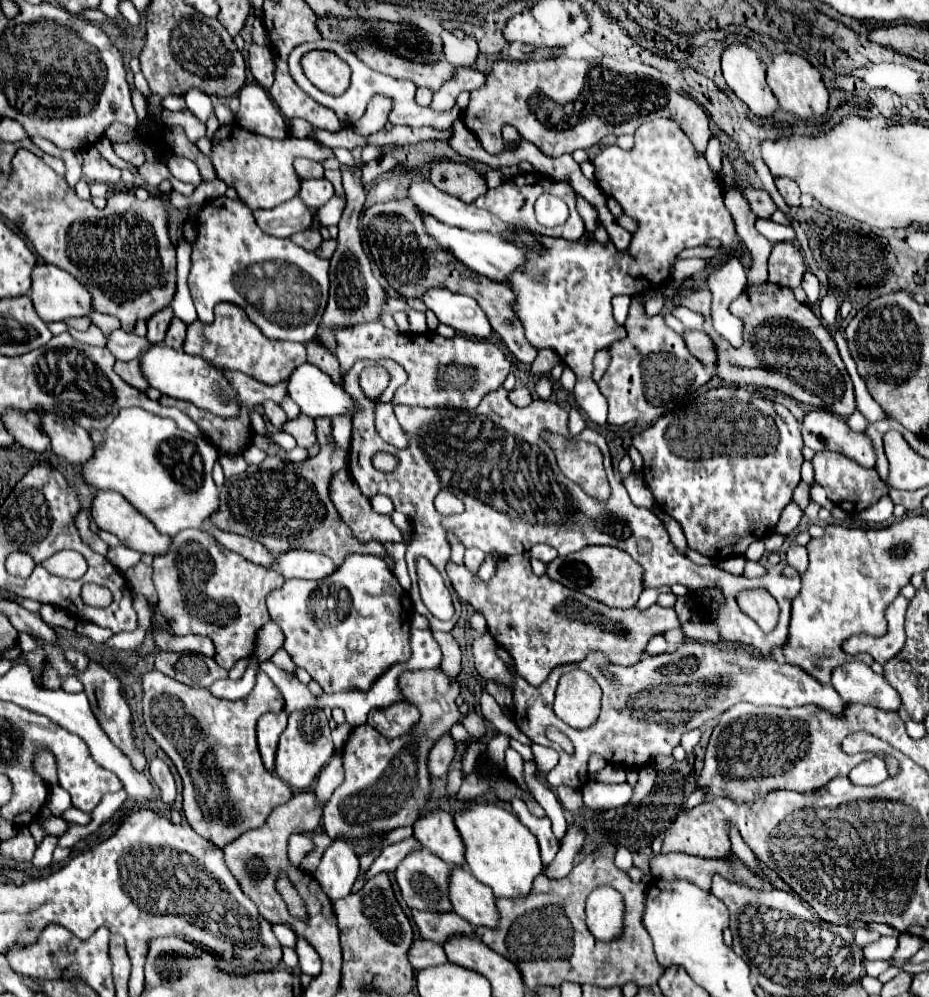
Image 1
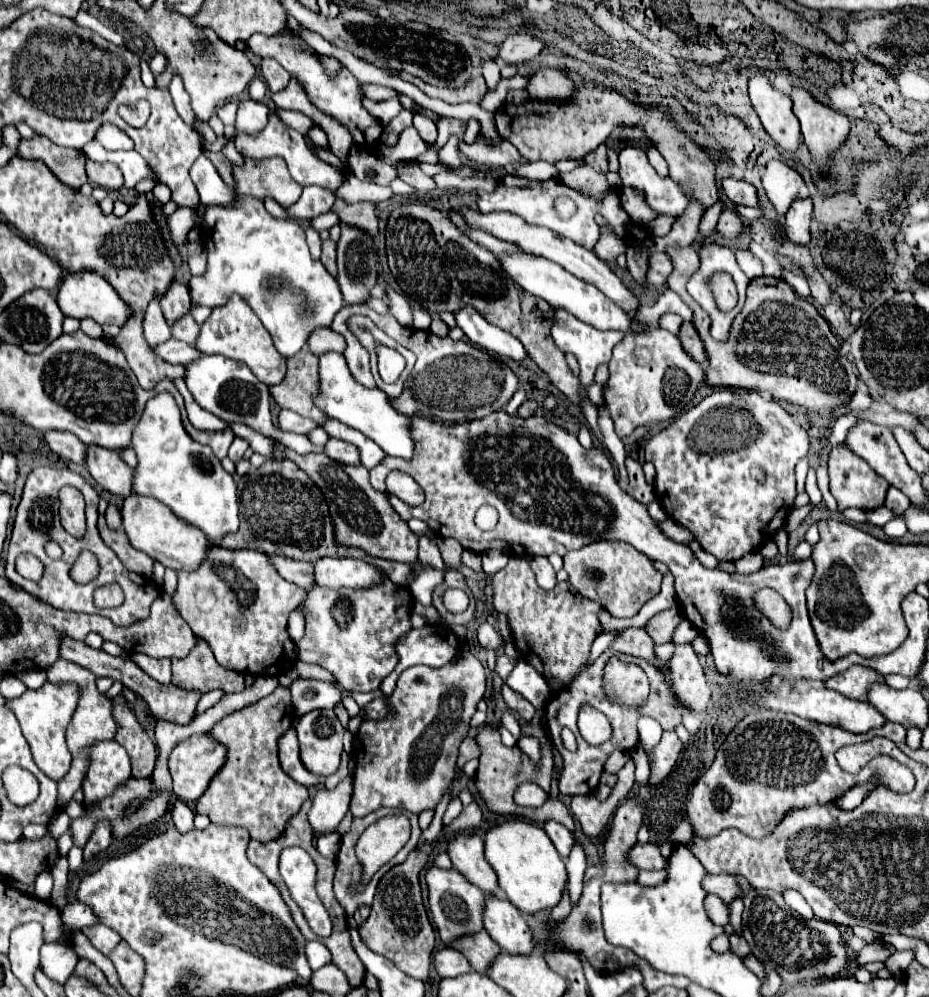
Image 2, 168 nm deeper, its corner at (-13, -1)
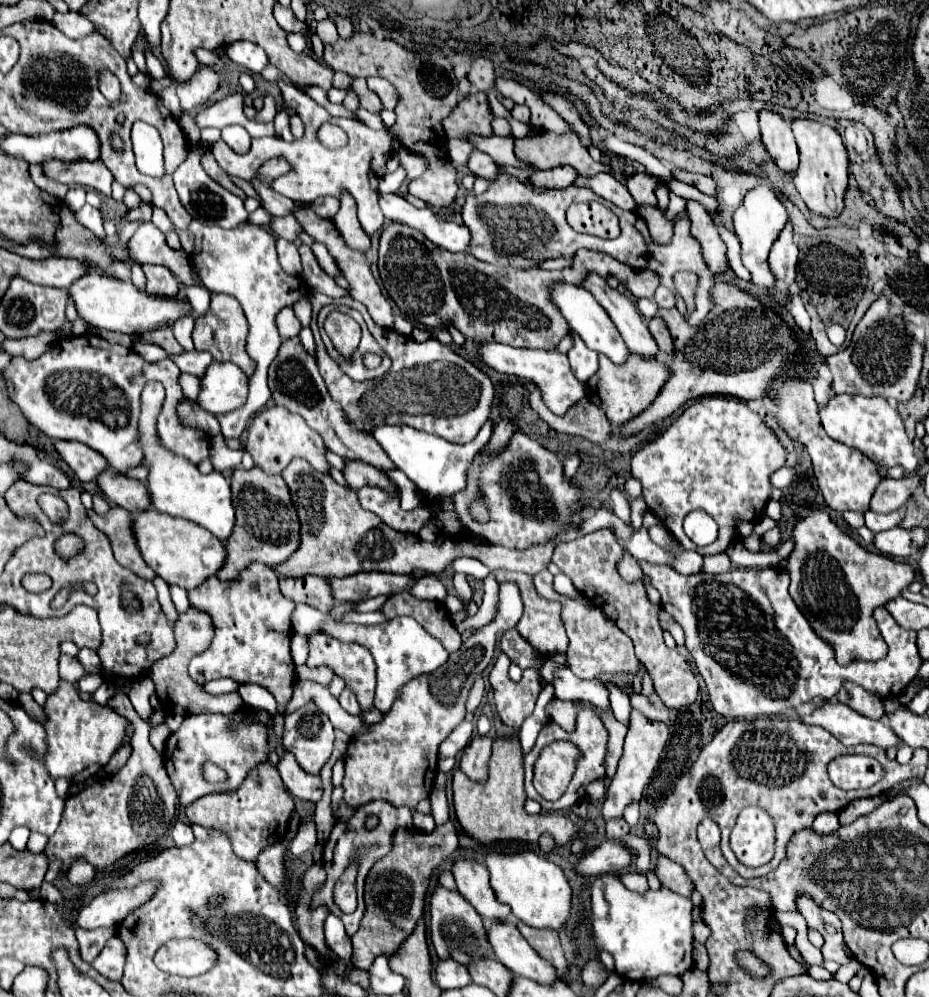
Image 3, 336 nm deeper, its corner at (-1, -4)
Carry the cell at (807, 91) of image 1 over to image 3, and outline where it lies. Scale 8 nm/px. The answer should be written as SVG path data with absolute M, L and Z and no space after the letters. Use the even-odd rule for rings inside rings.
M795 119L791 123L801 163L797 173L793 175L793 183L805 201L805 205L823 217L839 217L845 207L845 191L849 185L849 157L839 133L823 123L809 119Z

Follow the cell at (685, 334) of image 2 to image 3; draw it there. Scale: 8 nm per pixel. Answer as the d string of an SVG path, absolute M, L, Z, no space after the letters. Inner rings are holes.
M655 315L653 319L649 319L649 331L651 331L655 343L659 345L659 349L671 355L673 353L673 339L671 339L671 333L669 333L665 321Z

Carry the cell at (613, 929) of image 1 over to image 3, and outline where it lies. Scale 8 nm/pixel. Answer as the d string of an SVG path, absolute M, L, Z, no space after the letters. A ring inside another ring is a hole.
M601 875L591 885L593 941L615 959L615 971L629 981L657 979L663 973L683 975L693 967L693 903L667 887L645 895L625 889L617 875Z

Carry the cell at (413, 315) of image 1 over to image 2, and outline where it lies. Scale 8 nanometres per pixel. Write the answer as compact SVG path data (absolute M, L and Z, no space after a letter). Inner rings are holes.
M416 308L413 311L413 327L417 330L429 330L431 324L431 316L423 308Z

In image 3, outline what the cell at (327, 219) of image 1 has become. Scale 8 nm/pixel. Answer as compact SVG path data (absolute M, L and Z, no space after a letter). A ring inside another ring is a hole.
M293 215L269 219L269 229L273 229L277 237L283 237L283 239L289 239L289 241L295 241L297 235L303 231Z

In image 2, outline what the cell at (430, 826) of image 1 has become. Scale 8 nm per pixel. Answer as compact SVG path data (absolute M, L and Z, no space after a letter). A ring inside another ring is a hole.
M457 834L447 842L447 854L453 868L487 894L497 894L497 876L483 858L483 840L479 834Z

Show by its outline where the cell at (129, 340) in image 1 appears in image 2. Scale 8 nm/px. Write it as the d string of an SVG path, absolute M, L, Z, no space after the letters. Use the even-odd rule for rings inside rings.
M167 340L159 346L153 346L151 348L153 354L157 354L159 358L163 358L165 362L169 364L189 364L191 360L199 358L201 354L195 350L195 346L189 346L189 344L183 344L179 340Z

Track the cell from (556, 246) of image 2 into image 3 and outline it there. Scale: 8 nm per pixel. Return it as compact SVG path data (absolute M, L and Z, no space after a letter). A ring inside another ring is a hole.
M591 273L587 275L583 287L593 293L593 297L603 305L603 309L609 313L611 321L617 325L621 337L625 339L629 351L641 359L655 359L659 353L659 347L655 339L649 335L647 325L643 323L637 307L619 291L611 289L605 279Z

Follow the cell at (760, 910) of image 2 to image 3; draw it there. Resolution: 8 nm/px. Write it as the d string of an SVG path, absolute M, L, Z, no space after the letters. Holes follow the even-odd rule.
M659 855L657 865L655 865L655 875L661 881L661 885L669 887L673 893L683 895L683 897L691 897L693 881L685 875L685 871L679 863L667 859L665 855Z

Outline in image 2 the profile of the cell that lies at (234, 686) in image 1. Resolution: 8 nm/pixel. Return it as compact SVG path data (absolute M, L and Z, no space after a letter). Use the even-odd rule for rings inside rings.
M213 690L213 692L203 694L203 696L201 696L201 700L199 700L199 706L197 706L197 708L199 708L197 712L205 712L207 708L215 706L223 696L225 696L225 692L221 692L221 690Z

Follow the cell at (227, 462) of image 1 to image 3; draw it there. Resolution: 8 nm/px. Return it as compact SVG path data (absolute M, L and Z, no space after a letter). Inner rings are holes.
M217 435L211 439L211 463L215 467L215 471L229 471L229 469L235 469L241 465L244 451L232 450L225 445L223 441L223 435Z

